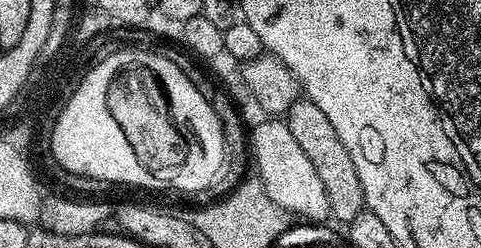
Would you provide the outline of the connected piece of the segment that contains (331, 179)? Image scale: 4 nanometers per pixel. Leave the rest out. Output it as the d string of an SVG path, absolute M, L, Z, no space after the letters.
M298 99L291 103L289 112L284 114L285 126L295 135L299 148L311 159L319 179L323 182L323 191L327 191L329 212L334 218L338 217L342 223L355 219L365 209L363 183L359 183L359 171L355 171L355 159L351 159L351 151L343 147L343 139L339 139L335 127L327 120L327 115L315 107L315 103L308 99Z

